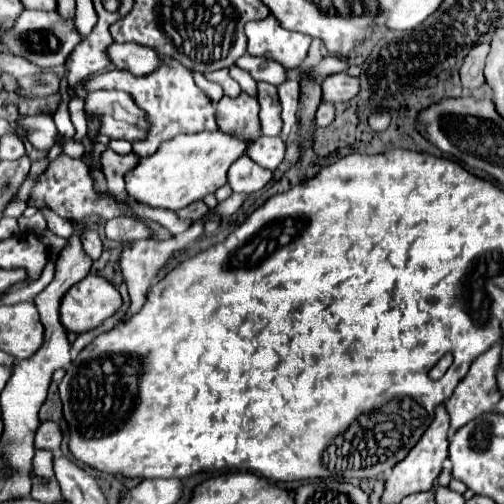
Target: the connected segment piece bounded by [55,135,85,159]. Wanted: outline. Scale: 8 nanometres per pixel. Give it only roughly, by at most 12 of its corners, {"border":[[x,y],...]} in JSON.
{"border":[[56,136],[63,152],[75,159],[82,159],[84,147],[73,138]]}

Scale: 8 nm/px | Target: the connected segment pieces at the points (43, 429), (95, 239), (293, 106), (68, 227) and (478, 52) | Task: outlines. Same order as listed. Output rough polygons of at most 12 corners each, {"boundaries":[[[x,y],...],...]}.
{"boundaries":[[[54,421],[40,423],[36,449],[60,451],[62,431]],[[88,229],[82,235],[84,251],[92,261],[102,253],[98,233]],[[288,77],[278,87],[282,103],[282,141],[296,125],[298,79]],[[46,211],[48,229],[68,239],[72,223]],[[490,45],[474,47],[460,67],[466,89],[484,85],[484,69]]]}

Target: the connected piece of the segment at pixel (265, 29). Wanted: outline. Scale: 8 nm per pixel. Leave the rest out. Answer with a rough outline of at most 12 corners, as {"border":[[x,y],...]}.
{"border":[[274,15],[246,23],[250,55],[286,69],[302,65],[312,41],[278,27]]}

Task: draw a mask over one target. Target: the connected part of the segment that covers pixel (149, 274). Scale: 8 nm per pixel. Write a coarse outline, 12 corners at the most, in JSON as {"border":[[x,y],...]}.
{"border":[[206,220],[168,241],[139,240],[122,251],[120,267],[138,312],[152,281],[175,250],[190,247]]}

